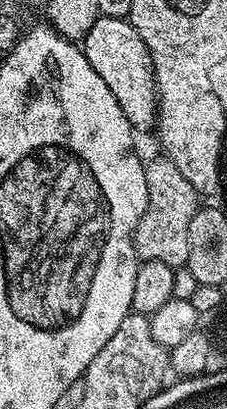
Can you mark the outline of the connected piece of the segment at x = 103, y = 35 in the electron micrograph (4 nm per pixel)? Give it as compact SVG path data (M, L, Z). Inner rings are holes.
M100 16L86 37L81 39L80 49L86 55L88 64L96 68L96 76L108 84L112 96L116 96L116 104L120 104L135 131L153 131L158 116L158 82L154 79L154 61L150 50L133 24L125 18Z

